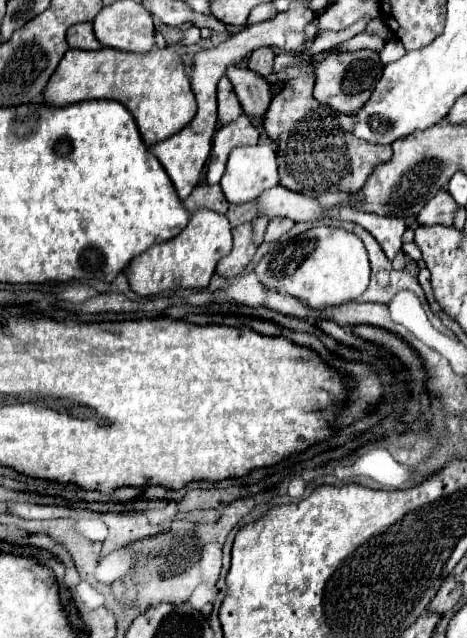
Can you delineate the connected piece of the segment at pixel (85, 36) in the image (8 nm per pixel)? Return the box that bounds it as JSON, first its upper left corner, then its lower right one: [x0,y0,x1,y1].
[68,23,102,49]

